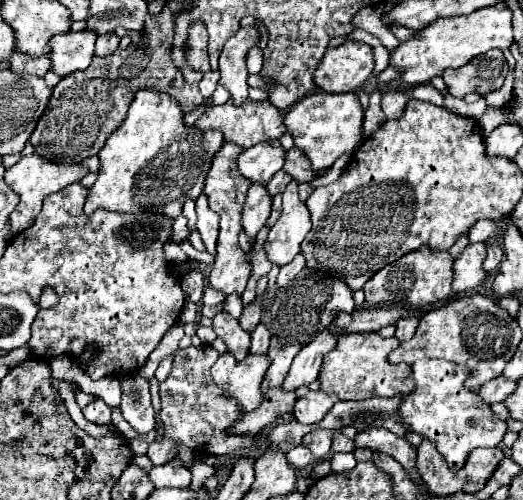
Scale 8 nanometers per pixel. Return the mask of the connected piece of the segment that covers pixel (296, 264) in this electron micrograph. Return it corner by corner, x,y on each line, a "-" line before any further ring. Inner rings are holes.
298,254
290,264
286,264
286,266
282,266
282,268
280,268
280,274
278,274
276,286
278,286
278,288
282,288
282,286
286,286
288,282
292,282
292,280
294,280
294,276
296,276
302,268
304,268
304,256
302,256
302,254

